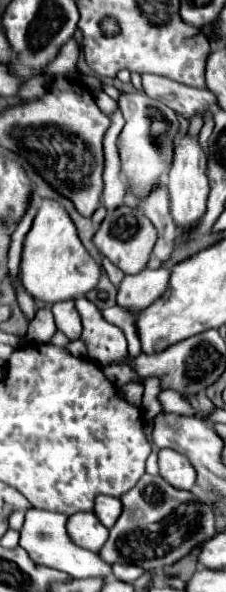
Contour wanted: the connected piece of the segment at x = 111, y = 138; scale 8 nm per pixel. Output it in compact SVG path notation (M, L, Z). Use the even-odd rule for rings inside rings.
M117 107L117 111L111 115L111 127L103 139L105 147L105 191L103 191L103 205L107 211L121 207L125 199L125 181L119 175L119 153L117 153L117 137L125 125L125 119Z

